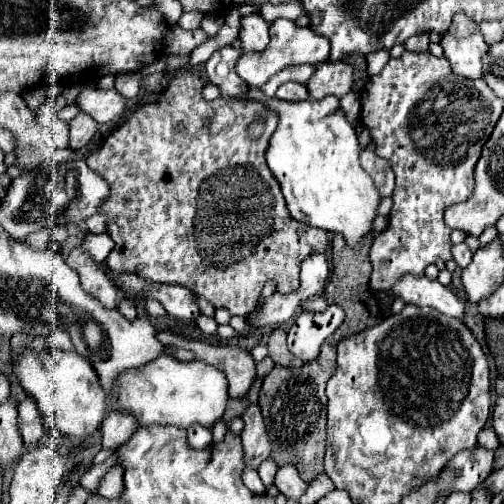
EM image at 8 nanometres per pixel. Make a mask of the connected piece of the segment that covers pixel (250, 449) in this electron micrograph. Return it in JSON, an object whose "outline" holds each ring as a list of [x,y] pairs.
{"outline":[[[258,405],[246,407],[242,413],[244,431],[242,431],[242,447],[244,447],[244,461],[250,469],[258,469],[258,465],[270,457],[270,441],[266,435],[266,425]]]}

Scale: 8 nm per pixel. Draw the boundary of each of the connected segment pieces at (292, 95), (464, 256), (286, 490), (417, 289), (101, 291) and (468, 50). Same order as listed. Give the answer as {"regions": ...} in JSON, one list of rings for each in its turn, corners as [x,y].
{"regions":[[[[284,83],[284,85],[278,87],[276,97],[286,99],[286,101],[306,101],[308,99],[308,89],[302,83]]],[[[458,243],[458,245],[452,247],[452,257],[454,257],[454,261],[458,263],[458,267],[464,269],[464,267],[470,263],[470,259],[472,259],[472,251],[468,249],[466,243]]],[[[284,465],[278,469],[274,485],[278,487],[280,493],[284,493],[288,499],[300,499],[308,487],[308,483],[304,483],[298,475],[298,471],[294,469],[294,465]]],[[[406,277],[406,281],[398,281],[398,285],[394,285],[392,293],[410,305],[432,307],[460,321],[466,317],[464,301],[460,301],[450,287],[426,277]]],[[[76,247],[70,251],[66,259],[80,275],[82,287],[92,297],[98,297],[106,307],[116,307],[118,303],[118,287],[108,279],[102,269],[102,263],[96,263],[84,249]]],[[[464,13],[454,15],[454,21],[450,29],[442,35],[440,45],[454,73],[470,79],[482,77],[482,57],[488,45],[482,39],[480,27],[474,19],[466,17]]]]}

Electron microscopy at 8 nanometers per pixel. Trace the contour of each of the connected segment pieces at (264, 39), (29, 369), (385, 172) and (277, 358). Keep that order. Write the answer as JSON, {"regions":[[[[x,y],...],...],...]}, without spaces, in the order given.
{"regions":[[[[250,13],[250,15],[242,17],[240,33],[238,33],[238,37],[242,41],[242,49],[244,51],[262,51],[262,49],[266,49],[266,45],[270,43],[268,27],[270,25],[258,13]]],[[[26,349],[14,361],[14,373],[24,391],[36,401],[46,429],[70,439],[88,437],[100,429],[106,417],[106,391],[86,357],[80,357],[76,351],[42,351],[36,355]]],[[[362,151],[360,153],[360,165],[362,169],[374,179],[376,189],[380,191],[382,197],[390,197],[394,191],[394,171],[392,165],[378,157],[374,151]]],[[[276,329],[270,335],[268,349],[270,349],[270,357],[274,359],[276,365],[286,365],[286,367],[300,367],[302,365],[302,361],[288,351],[288,347],[286,347],[286,331],[282,331],[282,329]]]]}

